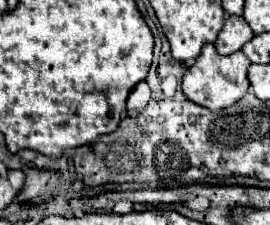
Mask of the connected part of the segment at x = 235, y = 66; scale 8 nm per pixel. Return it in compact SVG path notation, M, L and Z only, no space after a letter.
M207 43L201 51L201 55L195 59L195 63L189 67L189 71L183 77L183 93L197 105L207 107L211 111L225 109L229 105L235 105L249 89L249 79L247 79L247 69L251 61L245 57L243 51L237 51L229 57L223 57L215 51L211 43Z

